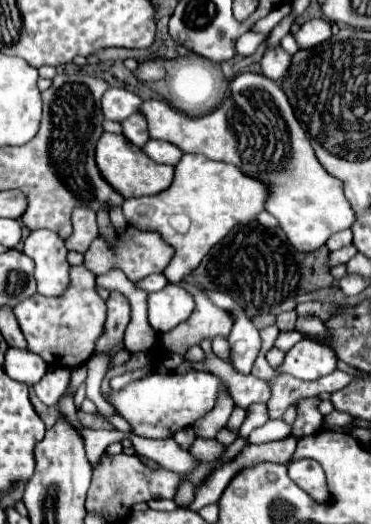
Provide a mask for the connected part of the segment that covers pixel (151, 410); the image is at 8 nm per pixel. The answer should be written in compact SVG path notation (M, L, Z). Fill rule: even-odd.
M191 371L187 375L147 375L123 391L111 391L109 403L119 411L123 419L131 423L135 435L165 439L173 437L179 429L193 425L201 415L213 409L219 385L223 385L223 381L205 371Z

